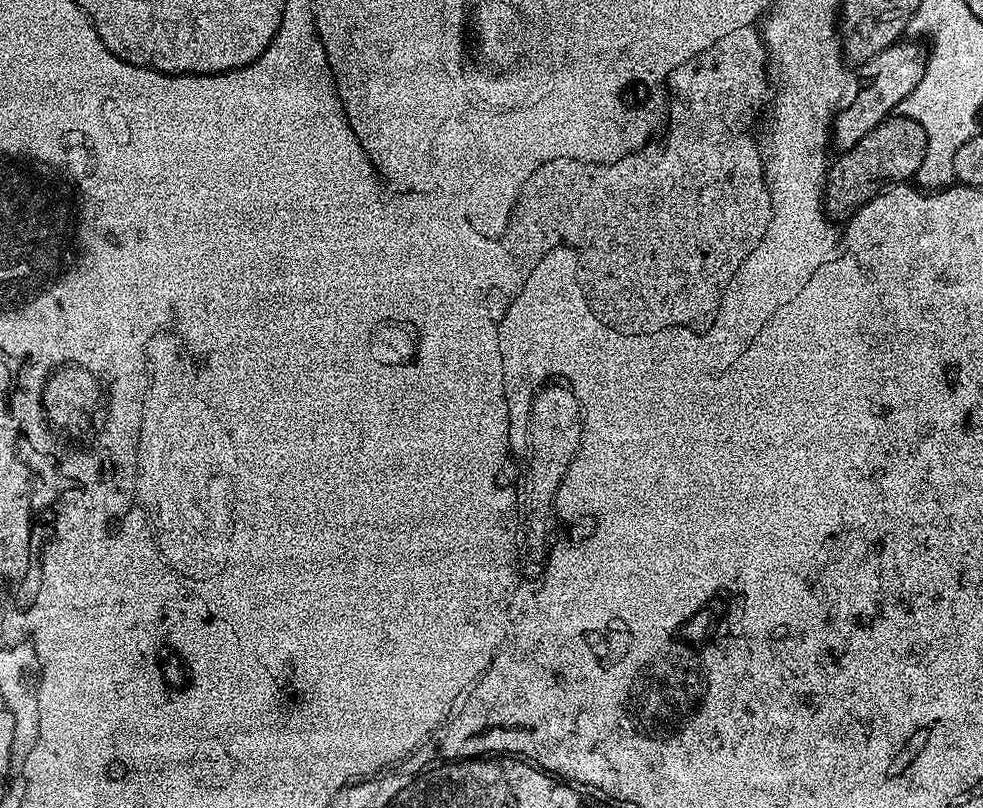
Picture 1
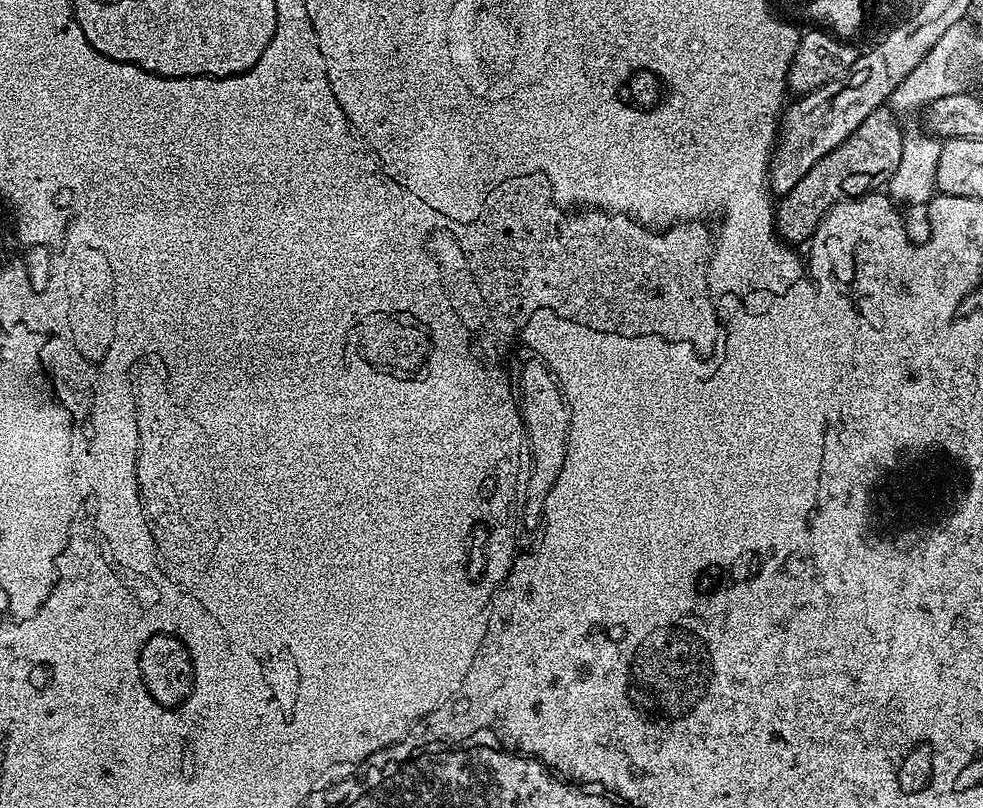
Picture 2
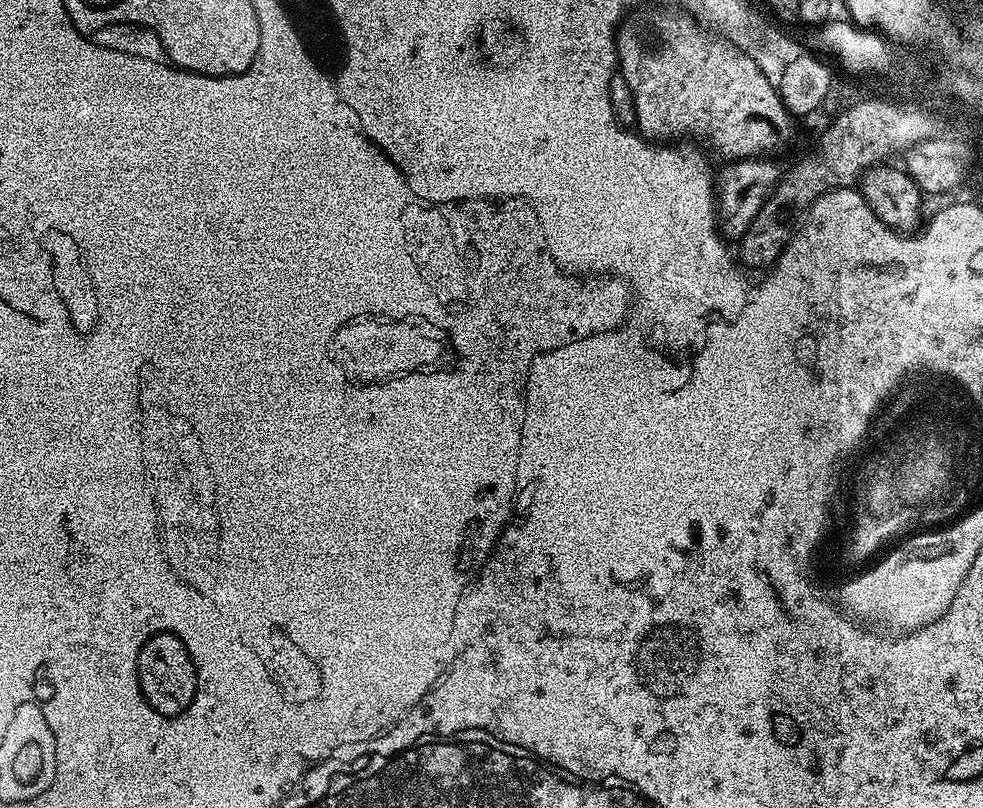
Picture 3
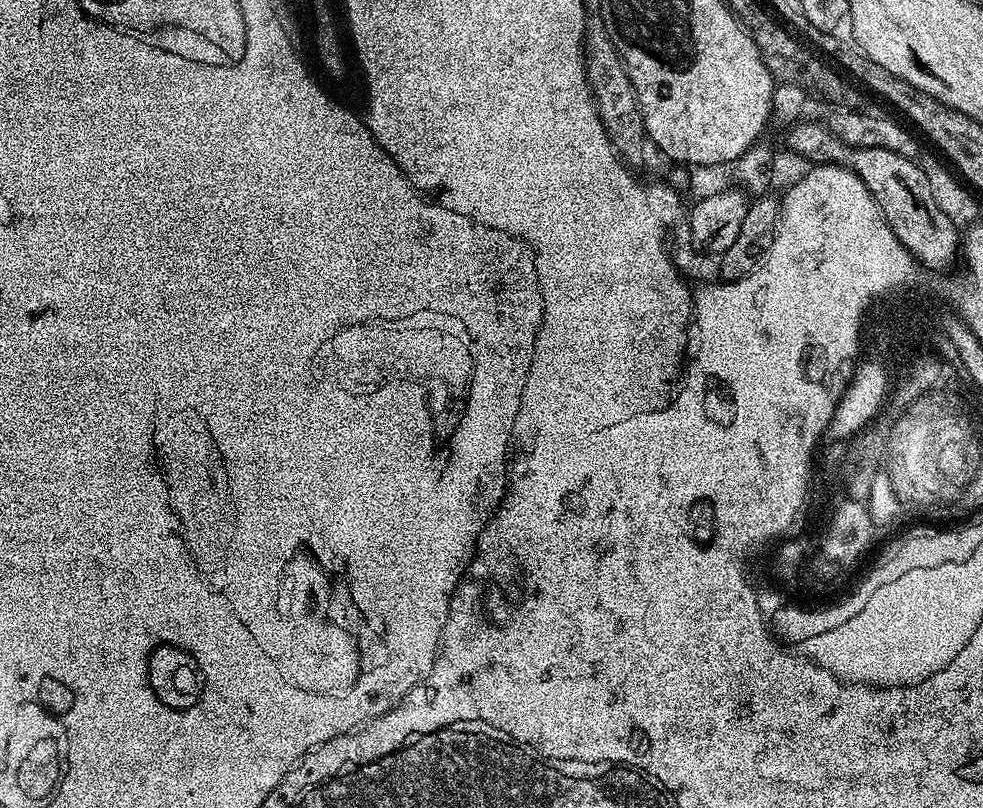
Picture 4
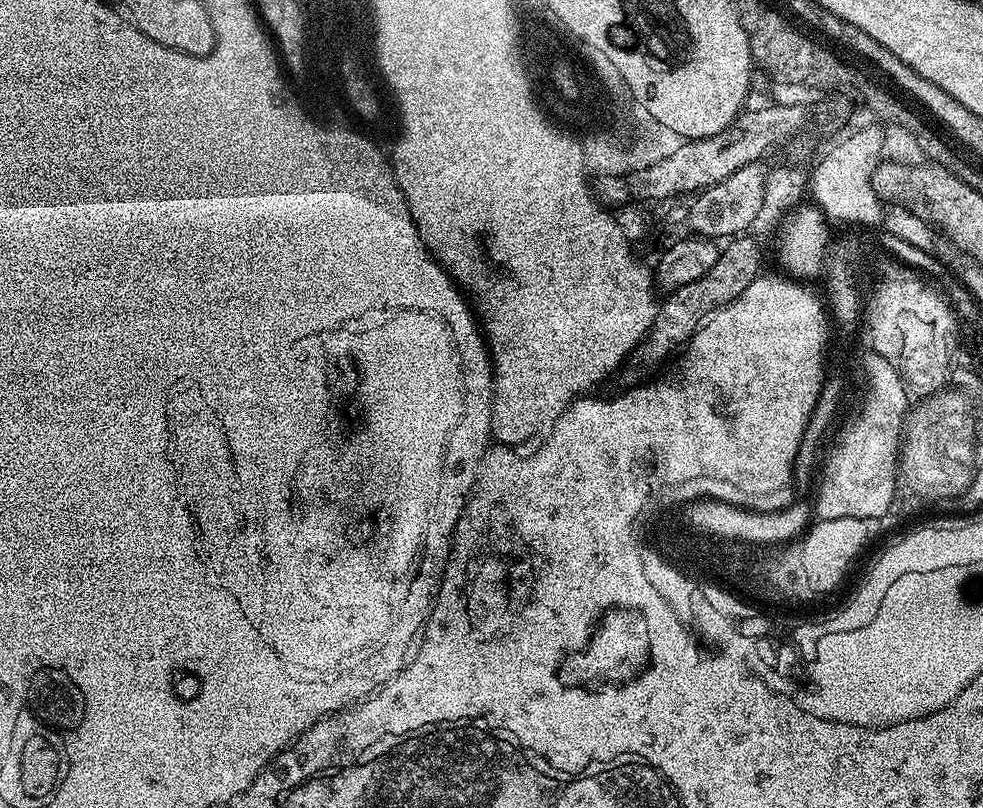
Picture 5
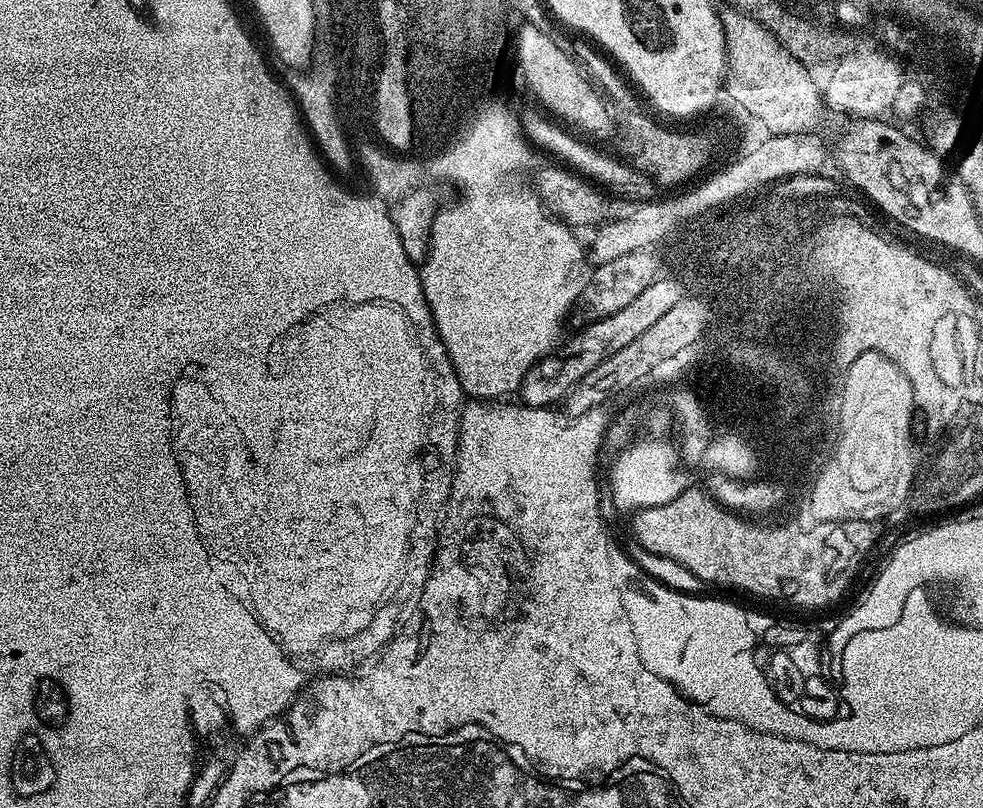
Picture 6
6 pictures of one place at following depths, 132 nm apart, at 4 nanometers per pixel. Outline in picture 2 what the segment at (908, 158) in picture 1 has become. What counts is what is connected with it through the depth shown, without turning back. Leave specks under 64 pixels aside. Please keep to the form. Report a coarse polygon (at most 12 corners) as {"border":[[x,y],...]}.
{"border":[[887,107],[806,170],[774,208],[785,244],[835,204],[887,185],[906,135]]}

